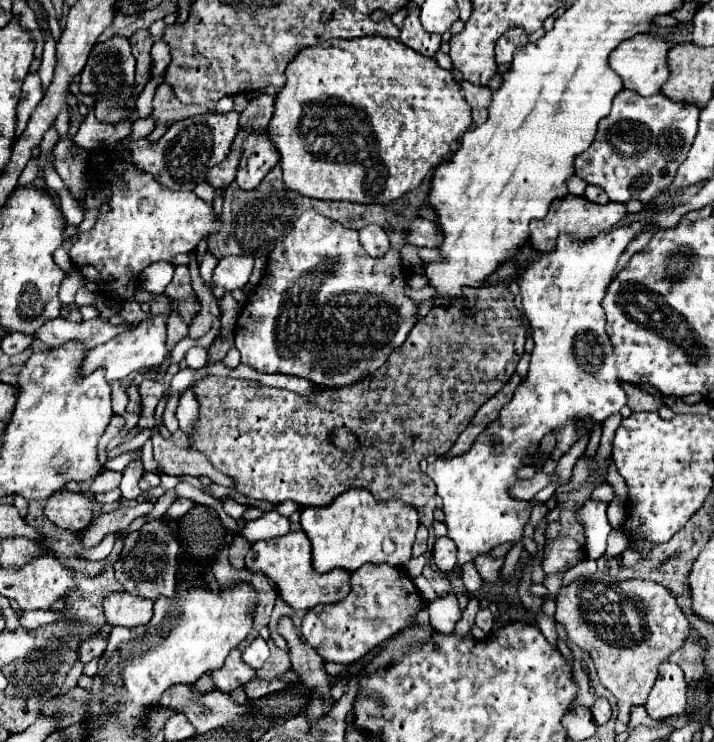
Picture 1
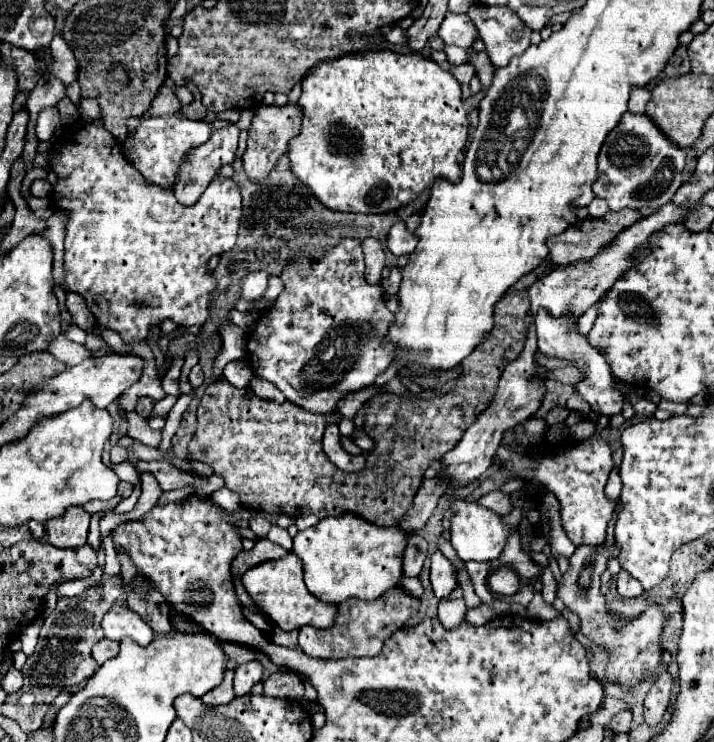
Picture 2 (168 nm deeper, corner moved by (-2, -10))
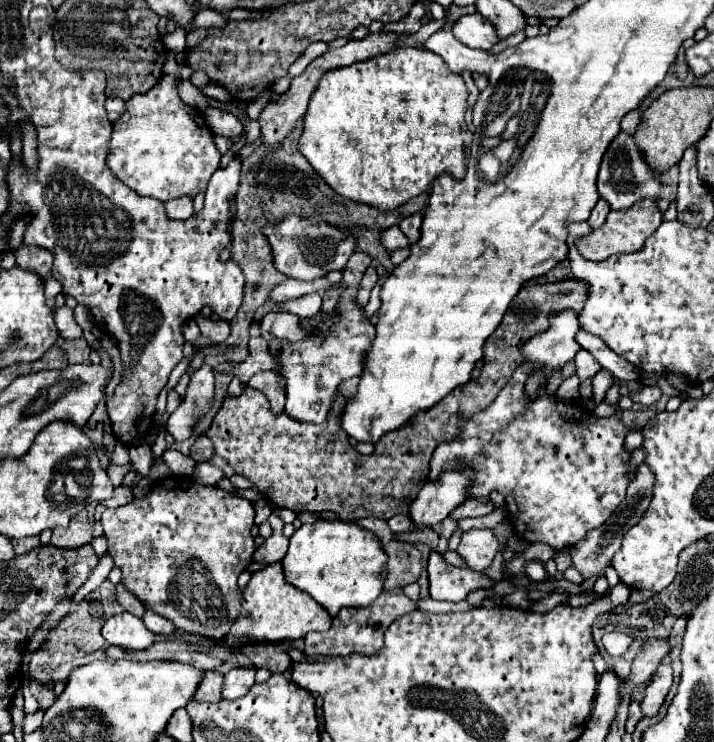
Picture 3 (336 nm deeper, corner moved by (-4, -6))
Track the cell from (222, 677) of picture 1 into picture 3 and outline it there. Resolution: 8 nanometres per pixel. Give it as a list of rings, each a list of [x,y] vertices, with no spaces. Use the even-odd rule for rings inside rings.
[[[209,670],[205,672],[205,678],[201,680],[201,686],[197,688],[197,694],[193,696],[195,700],[203,702],[219,702],[221,700],[221,688],[223,688],[223,674]]]

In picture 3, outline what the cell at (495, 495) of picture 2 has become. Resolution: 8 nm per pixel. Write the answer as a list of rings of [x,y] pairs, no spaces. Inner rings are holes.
[[[467,498],[461,506],[457,506],[451,512],[451,516],[455,520],[459,520],[463,516],[485,516],[485,514],[489,514],[493,510],[495,510],[495,506],[493,506],[493,502],[489,498]]]

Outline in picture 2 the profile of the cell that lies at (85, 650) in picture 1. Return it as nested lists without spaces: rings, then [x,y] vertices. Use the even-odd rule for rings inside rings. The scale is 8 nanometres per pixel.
[[[103,638],[92,648],[92,657],[95,658],[95,662],[101,666],[103,662],[115,658],[119,654],[119,644],[109,640],[109,638]]]

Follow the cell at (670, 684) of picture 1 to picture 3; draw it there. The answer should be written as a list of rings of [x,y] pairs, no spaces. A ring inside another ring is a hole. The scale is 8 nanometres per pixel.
[[[661,664],[655,670],[651,682],[647,684],[645,698],[641,702],[641,710],[643,710],[645,716],[649,716],[649,718],[657,716],[657,712],[659,712],[659,708],[661,708],[661,704],[663,704],[667,692],[669,692],[669,688],[671,688],[671,682],[673,682],[671,666],[669,664]]]

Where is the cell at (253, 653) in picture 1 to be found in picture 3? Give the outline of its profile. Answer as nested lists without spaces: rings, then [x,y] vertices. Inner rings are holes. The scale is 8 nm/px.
[[[233,668],[225,674],[225,690],[223,698],[235,700],[241,698],[255,684],[255,668]]]

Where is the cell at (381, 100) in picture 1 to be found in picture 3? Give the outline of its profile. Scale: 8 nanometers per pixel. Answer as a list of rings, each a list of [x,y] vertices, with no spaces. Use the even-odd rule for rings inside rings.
[[[409,46],[397,48],[389,54],[335,68],[321,76],[303,118],[299,152],[339,196],[369,204],[381,212],[395,210],[409,198],[425,192],[439,174],[451,174],[453,178],[465,176],[467,158],[463,138],[467,132],[467,108],[463,78],[449,72],[437,54]]]

